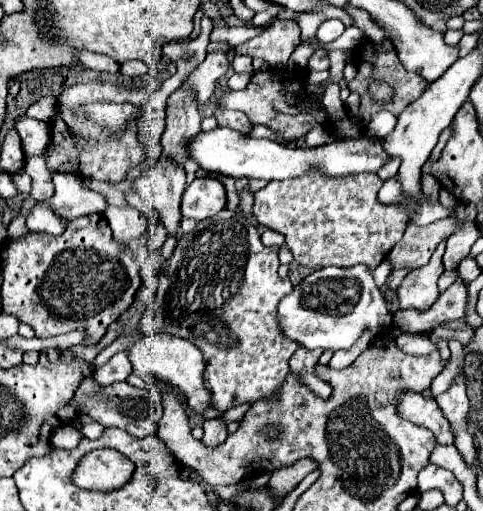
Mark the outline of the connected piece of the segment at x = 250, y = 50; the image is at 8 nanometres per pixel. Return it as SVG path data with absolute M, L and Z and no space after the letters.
M273 20L271 26L261 36L255 36L253 40L239 44L235 52L251 58L263 58L265 62L271 64L271 68L285 70L291 52L299 44L299 34L301 30L297 22Z

